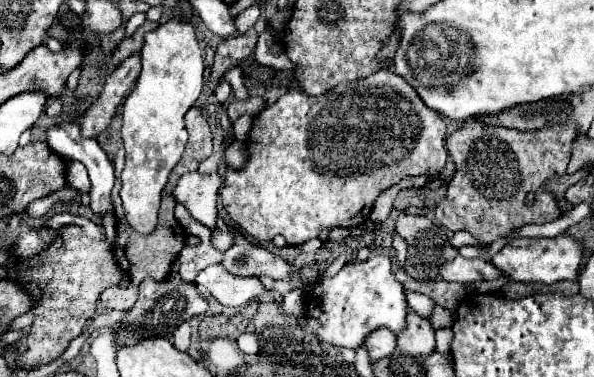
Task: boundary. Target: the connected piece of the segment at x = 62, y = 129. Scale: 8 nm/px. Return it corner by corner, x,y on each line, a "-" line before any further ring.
64,122
59,125
55,125
49,128
47,132
49,136
49,146
61,156
67,156
71,160
79,160
81,164
85,164
85,168
89,170
89,180
91,180
91,190
89,190
89,196
91,196
91,210
95,214
107,214
107,212
113,212
113,204
111,204
111,190
113,190
113,164
109,162
107,154
103,152
103,148
97,144
95,138
85,138
81,134
81,128
79,124

